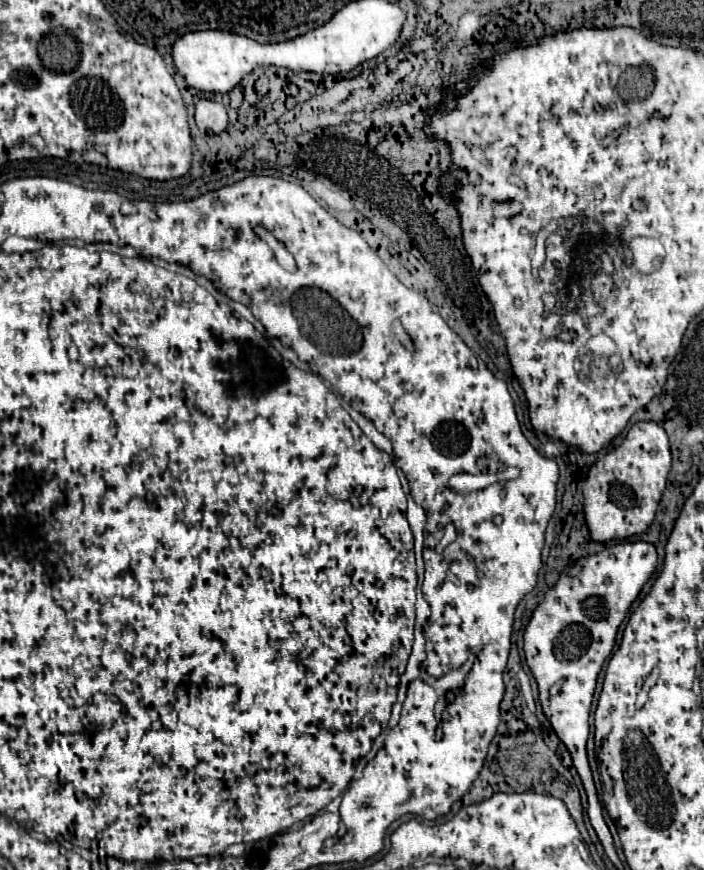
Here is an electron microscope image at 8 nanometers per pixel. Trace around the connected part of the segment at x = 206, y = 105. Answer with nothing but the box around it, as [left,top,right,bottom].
[196,100,228,134]

